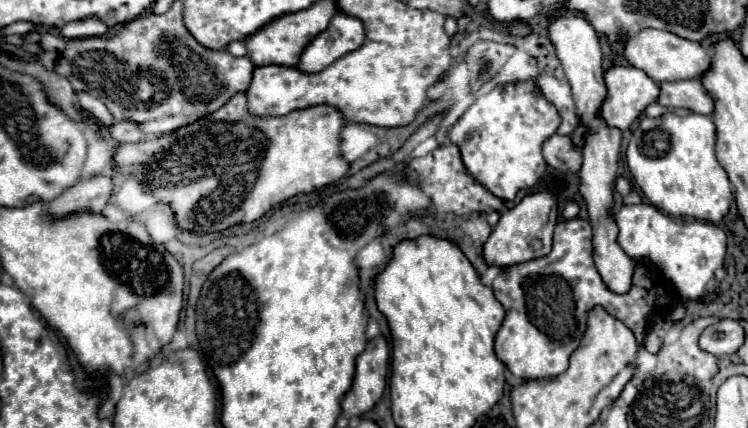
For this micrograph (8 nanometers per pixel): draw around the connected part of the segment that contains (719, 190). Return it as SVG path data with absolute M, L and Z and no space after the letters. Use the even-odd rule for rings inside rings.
M674 112L658 118L644 116L628 142L626 162L644 196L668 216L720 222L730 208L732 186L714 156L714 140L716 126L710 116L678 116Z

